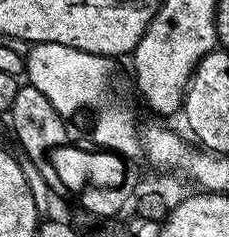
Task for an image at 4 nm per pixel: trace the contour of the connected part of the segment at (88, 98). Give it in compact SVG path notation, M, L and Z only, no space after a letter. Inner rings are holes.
M33 43L25 53L25 77L54 104L57 112L64 119L71 119L71 114L84 110L87 106L100 106L108 92L110 84L111 61L94 53L82 52L81 49L69 48L64 44ZM46 68L52 68L46 77Z

